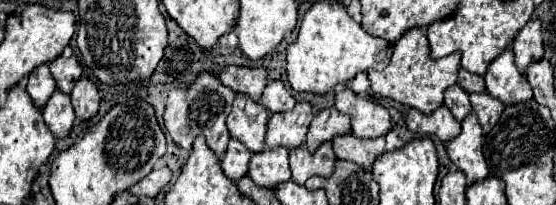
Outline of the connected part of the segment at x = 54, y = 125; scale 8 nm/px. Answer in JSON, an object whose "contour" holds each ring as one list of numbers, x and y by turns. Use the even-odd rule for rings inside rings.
{"contour":[[55,90,55,94,49,98,49,102,43,108,43,120,51,128,51,132,57,140,67,138,71,134,71,128,75,122,71,98,67,94]]}

